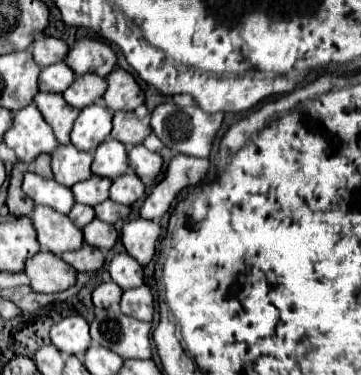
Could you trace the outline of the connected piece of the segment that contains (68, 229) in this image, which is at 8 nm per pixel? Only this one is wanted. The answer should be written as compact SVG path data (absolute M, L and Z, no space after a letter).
M44 205L34 207L34 219L32 219L36 231L38 231L38 243L42 251L50 251L54 255L62 255L66 251L76 251L84 245L82 231L74 227L74 223Z

